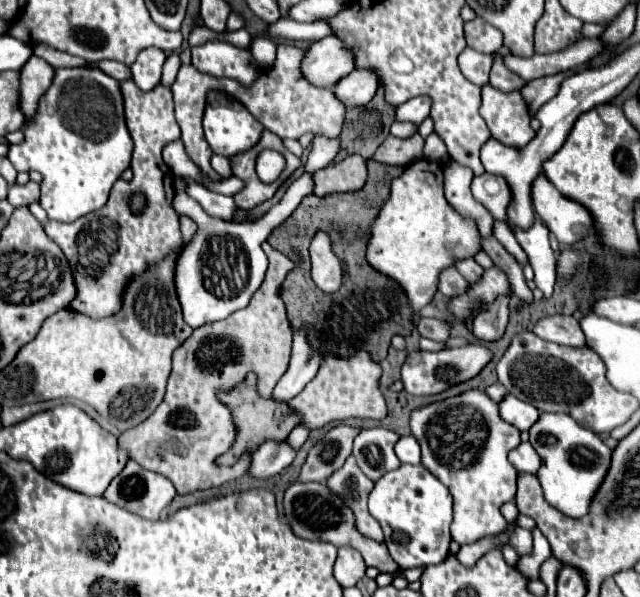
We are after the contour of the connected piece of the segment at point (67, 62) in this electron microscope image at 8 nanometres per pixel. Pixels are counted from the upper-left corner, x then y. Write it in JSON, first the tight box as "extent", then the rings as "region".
{"extent":[33,44,85,68],"region":[[[37,44],[33,46],[33,54],[45,58],[51,66],[55,68],[65,68],[65,66],[83,66],[85,60],[77,58],[77,56],[71,56],[71,54],[65,54],[65,52],[59,52],[55,48],[49,48],[49,46],[43,46],[43,44]]]}

